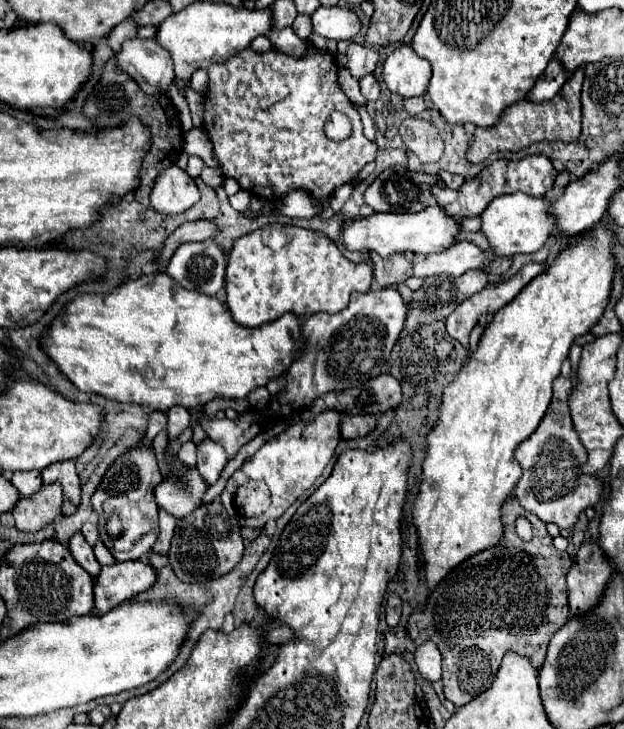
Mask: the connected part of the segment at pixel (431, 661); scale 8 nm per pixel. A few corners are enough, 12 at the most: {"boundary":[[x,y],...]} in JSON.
{"boundary":[[432,641],[415,651],[419,673],[441,679],[441,653]]}

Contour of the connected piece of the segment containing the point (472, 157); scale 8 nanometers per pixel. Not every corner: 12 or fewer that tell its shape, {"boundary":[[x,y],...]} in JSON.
{"boundary":[[583,69],[543,103],[517,101],[495,127],[477,127],[467,151],[497,151],[581,135]]}

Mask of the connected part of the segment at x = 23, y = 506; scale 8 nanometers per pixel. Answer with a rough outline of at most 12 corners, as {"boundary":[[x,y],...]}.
{"boundary":[[43,485],[13,513],[19,531],[41,531],[61,515],[61,485]]}

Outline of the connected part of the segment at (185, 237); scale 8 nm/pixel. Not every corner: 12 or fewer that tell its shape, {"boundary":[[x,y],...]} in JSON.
{"boundary":[[213,221],[181,225],[167,241],[159,261],[187,241],[203,241],[219,233]]}

